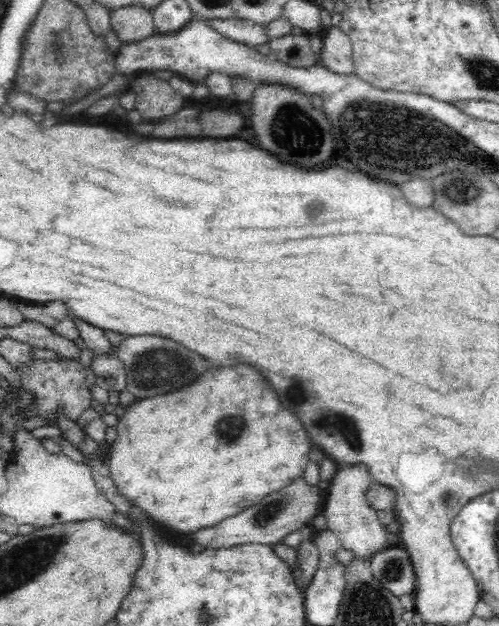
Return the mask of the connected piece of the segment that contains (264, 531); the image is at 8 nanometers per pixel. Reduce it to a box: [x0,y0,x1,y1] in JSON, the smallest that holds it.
[190,475,322,549]

